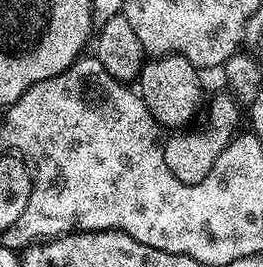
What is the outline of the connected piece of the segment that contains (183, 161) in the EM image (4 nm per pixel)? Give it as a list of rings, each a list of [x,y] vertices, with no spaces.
[[[224,92],[217,94],[212,101],[210,98],[206,102],[205,114],[207,113],[207,118],[204,119],[203,125],[196,124],[194,127],[180,128],[168,136],[171,138],[166,138],[163,141],[165,167],[169,167],[169,171],[173,171],[173,175],[177,179],[181,179],[181,183],[192,185],[203,181],[205,175],[209,175],[209,171],[215,169],[221,151],[225,151],[225,147],[229,147],[231,140],[240,132],[240,102],[230,92]]]

